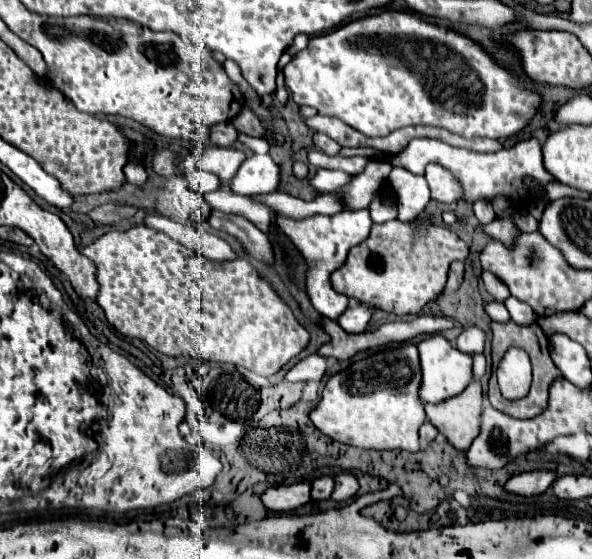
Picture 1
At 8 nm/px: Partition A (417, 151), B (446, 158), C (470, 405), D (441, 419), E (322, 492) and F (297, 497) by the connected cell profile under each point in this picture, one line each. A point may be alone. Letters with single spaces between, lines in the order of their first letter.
A B
C D
E
F

